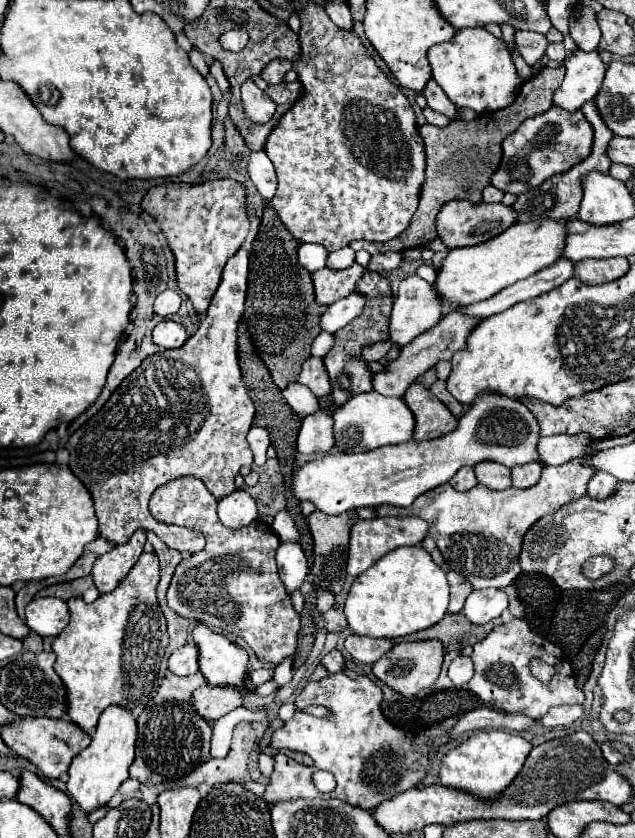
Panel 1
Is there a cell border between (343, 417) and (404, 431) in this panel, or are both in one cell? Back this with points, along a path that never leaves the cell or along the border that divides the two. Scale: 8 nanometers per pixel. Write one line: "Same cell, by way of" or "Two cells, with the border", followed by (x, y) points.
Same cell, by way of (373, 417)

